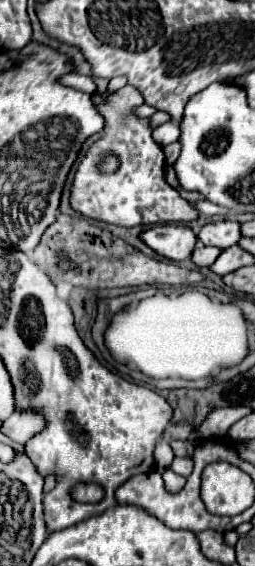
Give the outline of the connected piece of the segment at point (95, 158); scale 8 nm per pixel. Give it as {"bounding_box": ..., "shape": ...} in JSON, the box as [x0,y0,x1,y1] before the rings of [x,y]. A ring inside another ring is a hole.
{"bounding_box":[71,86,199,228],"shape":[[[125,86],[107,96],[107,104],[97,106],[107,122],[105,132],[103,138],[89,148],[79,164],[71,190],[71,206],[87,218],[127,228],[191,222],[199,216],[199,212],[193,210],[191,204],[163,180],[165,154],[163,148],[151,138],[151,118],[139,118],[133,114],[133,110],[141,104],[145,104],[141,92],[135,90],[135,86]],[[105,156],[119,158],[119,168],[111,174],[105,174],[99,168]]]}

